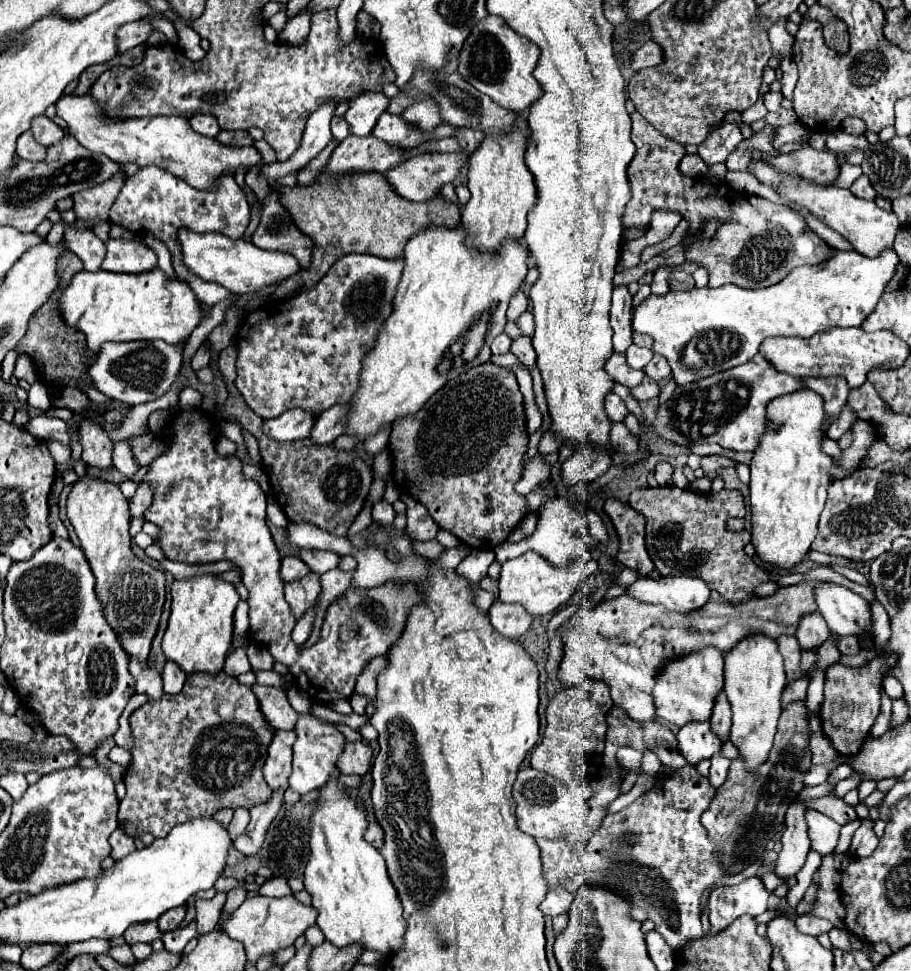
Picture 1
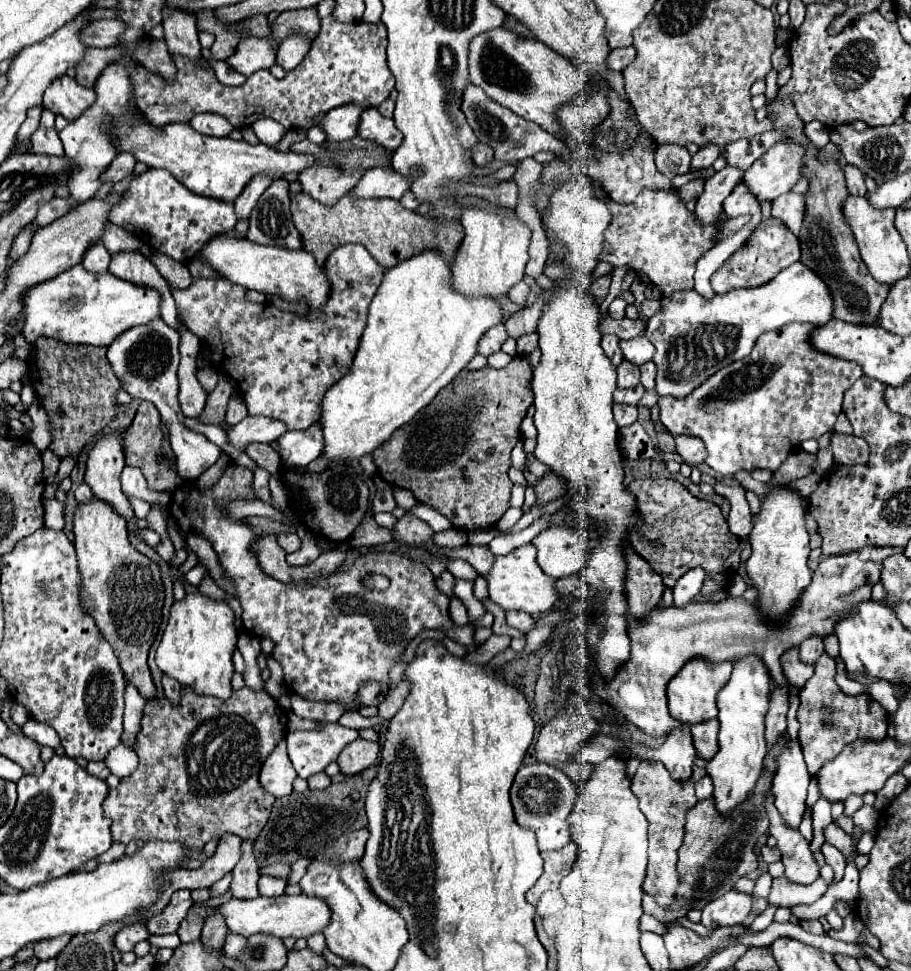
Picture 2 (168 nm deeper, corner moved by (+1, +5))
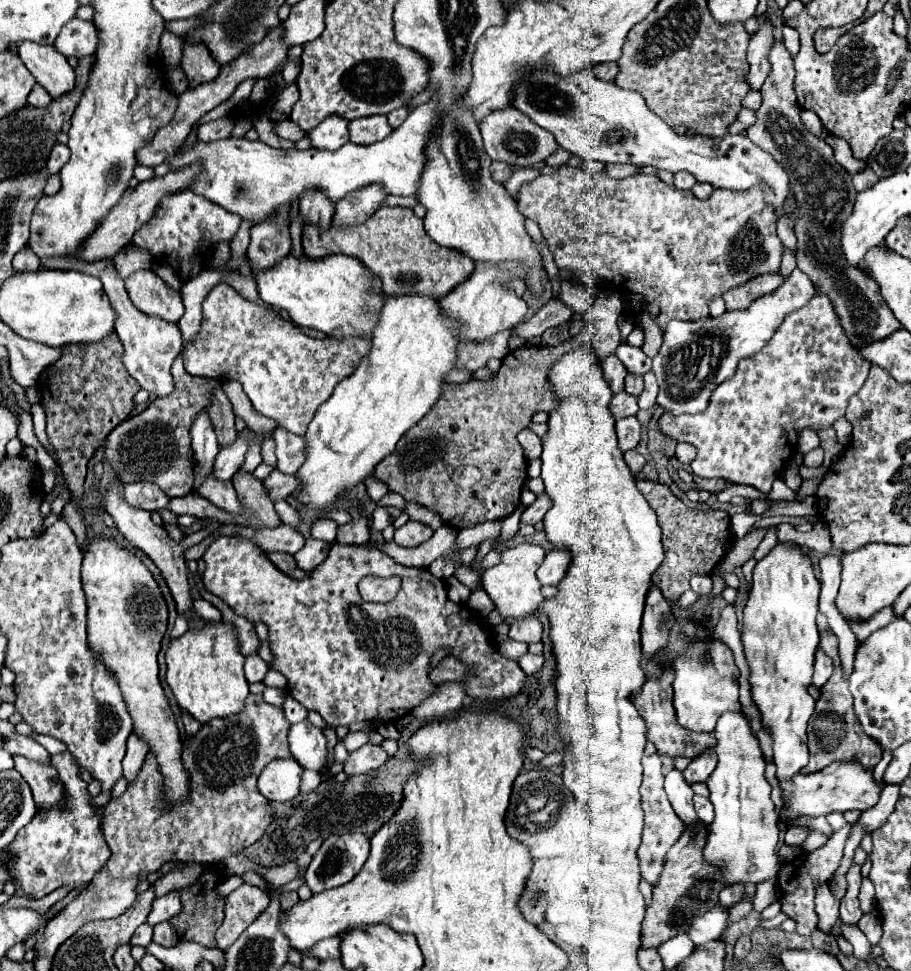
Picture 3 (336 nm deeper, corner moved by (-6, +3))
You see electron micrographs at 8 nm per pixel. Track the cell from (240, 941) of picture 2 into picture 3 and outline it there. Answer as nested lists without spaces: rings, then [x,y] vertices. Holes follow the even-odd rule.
[[[242,884],[226,898],[226,918],[216,932],[216,946],[228,950],[230,944],[262,914],[270,904],[270,894],[252,884]]]

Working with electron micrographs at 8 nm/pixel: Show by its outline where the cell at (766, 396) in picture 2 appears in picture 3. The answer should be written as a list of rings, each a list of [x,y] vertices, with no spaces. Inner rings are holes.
[[[818,294],[814,296],[812,304],[808,304],[808,308],[800,308],[788,314],[770,342],[756,356],[740,362],[736,374],[712,392],[704,412],[680,416],[664,412],[658,420],[658,426],[662,434],[678,442],[690,442],[698,448],[698,456],[692,462],[692,472],[696,476],[724,478],[732,484],[750,484],[762,492],[770,492],[772,482],[782,474],[796,452],[798,434],[804,428],[830,428],[836,420],[844,418],[848,398],[862,388],[868,372],[868,360],[860,358],[860,354],[850,346],[830,300]]]

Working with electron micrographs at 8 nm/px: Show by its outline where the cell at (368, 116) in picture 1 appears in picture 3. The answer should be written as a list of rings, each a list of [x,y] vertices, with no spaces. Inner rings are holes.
[[[328,116],[324,122],[312,128],[312,132],[308,132],[308,138],[312,140],[314,148],[338,150],[340,146],[350,142],[348,120],[344,120],[342,116]]]

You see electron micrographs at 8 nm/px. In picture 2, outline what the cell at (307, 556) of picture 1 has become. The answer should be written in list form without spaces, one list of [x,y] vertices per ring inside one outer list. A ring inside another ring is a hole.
[[[277,534],[277,542],[279,546],[289,554],[293,550],[297,550],[301,546],[301,540],[297,534]]]

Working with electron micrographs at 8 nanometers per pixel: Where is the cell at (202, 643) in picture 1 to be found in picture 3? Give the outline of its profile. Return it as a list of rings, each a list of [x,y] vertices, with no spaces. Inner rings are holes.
[[[224,620],[206,622],[200,630],[188,630],[170,642],[166,650],[166,682],[172,688],[178,706],[204,724],[212,718],[236,714],[244,708],[244,700],[250,694],[244,678],[244,660],[246,656],[240,652],[236,628]]]

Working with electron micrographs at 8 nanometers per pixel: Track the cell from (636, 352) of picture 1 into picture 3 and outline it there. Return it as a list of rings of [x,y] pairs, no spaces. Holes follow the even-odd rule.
[[[620,342],[620,346],[616,348],[616,356],[630,374],[646,374],[648,370],[652,370],[652,358],[644,354],[642,348],[630,346],[628,342]]]

